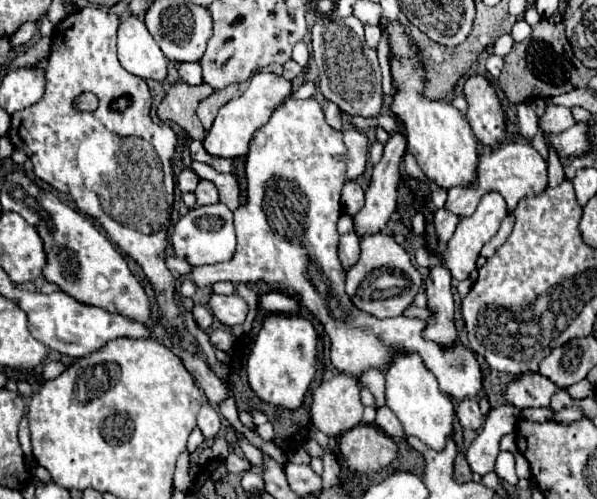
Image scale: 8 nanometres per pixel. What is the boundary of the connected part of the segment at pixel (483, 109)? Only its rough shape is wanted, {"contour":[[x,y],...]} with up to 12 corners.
{"contour":[[485,75],[463,85],[467,121],[483,145],[505,137],[505,107]]}

